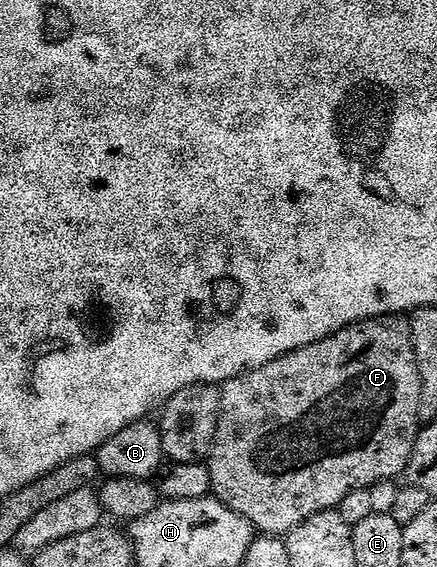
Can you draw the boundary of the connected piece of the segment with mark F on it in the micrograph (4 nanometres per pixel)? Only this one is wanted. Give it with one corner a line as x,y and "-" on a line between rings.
403,314
379,315
373,319
363,319
351,323
335,331
330,337
322,341
314,341
302,349
294,349
266,365
245,375
227,379
219,388
220,416
216,426
216,439
212,443
212,450
206,462
212,478
212,495
224,503
231,511
246,517
250,525
257,532
266,535
287,536
289,531
302,525
310,517
323,511
339,508
342,497
346,493
354,493
363,487
371,489
375,483
387,479
395,480
396,475
403,476
408,469
408,462
416,444
416,436
420,434
420,374
418,361
414,353
411,322

